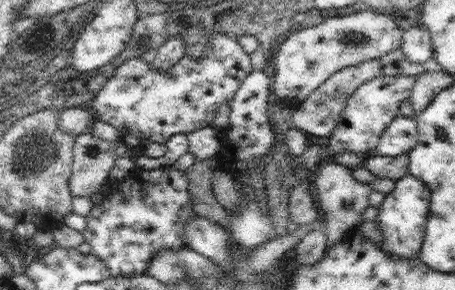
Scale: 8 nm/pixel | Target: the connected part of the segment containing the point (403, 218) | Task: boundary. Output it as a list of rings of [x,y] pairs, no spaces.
[[[407,174],[395,182],[394,190],[385,194],[385,200],[379,204],[376,221],[382,232],[380,247],[398,258],[417,258],[424,243],[426,224],[430,213],[429,188],[422,180]]]

